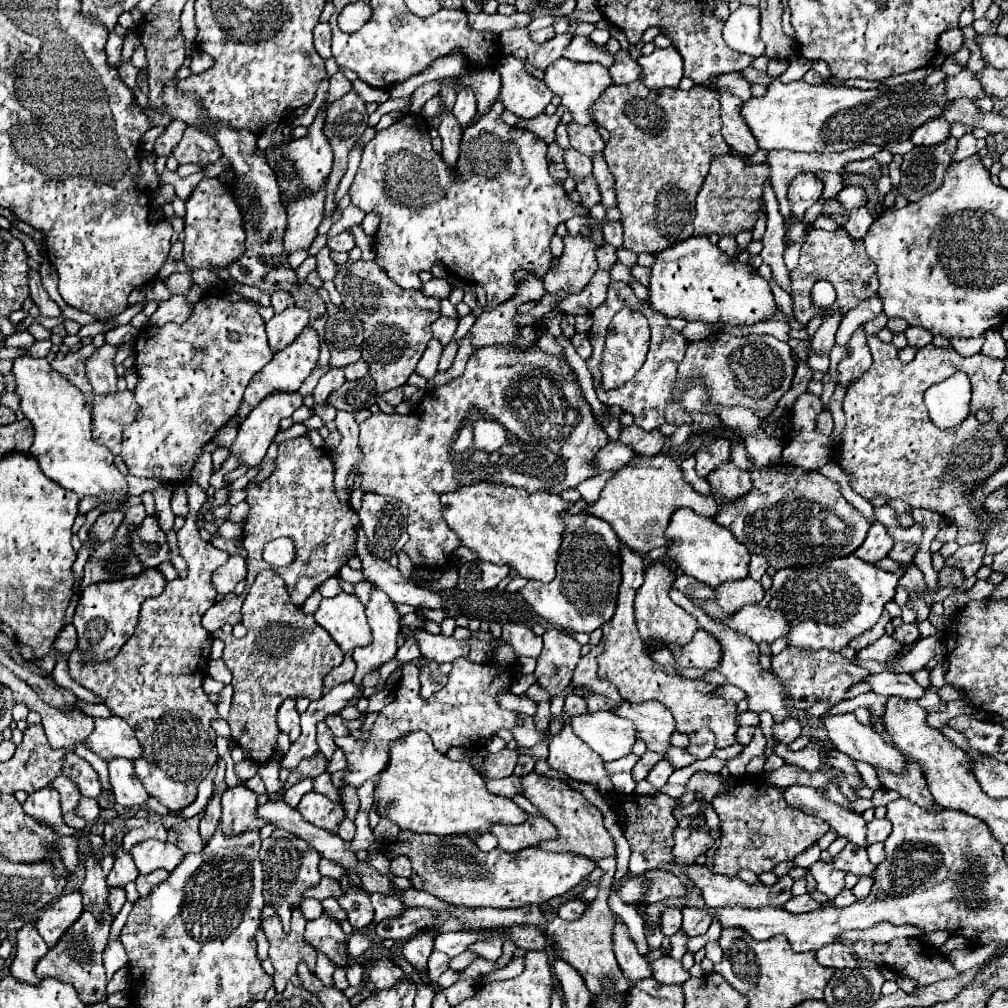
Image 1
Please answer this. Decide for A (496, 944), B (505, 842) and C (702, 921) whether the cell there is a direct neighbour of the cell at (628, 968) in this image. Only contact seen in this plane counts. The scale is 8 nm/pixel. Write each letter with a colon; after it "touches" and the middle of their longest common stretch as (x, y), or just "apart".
A: apart
B: apart
C: apart

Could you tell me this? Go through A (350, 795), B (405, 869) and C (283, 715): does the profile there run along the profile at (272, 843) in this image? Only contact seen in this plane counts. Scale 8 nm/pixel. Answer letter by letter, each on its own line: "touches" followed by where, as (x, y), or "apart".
A: apart
B: apart
C: apart

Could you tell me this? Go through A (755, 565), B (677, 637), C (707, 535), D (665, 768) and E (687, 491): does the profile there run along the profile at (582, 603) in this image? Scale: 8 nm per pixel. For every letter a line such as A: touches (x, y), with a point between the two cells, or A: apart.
A: apart
B: apart
C: apart
D: apart
E: touches (607, 522)

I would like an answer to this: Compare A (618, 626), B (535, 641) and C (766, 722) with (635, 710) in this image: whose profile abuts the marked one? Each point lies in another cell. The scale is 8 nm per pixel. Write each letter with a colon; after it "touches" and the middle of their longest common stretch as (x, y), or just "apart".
A: touches (658, 701)
B: apart
C: apart

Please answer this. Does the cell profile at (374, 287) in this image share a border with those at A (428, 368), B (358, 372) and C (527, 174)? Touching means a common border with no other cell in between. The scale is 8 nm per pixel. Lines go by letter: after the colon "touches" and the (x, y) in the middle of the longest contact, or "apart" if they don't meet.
A: touches (421, 355)
B: touches (367, 364)
C: touches (391, 279)

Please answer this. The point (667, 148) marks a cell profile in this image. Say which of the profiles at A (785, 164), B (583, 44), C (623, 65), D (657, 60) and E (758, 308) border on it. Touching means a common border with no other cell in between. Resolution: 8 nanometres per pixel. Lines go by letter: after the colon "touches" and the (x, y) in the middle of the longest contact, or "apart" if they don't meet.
A: apart
B: apart
C: touches (626, 84)
D: touches (656, 88)
E: touches (672, 244)

